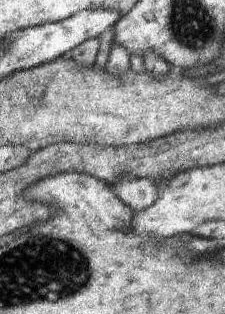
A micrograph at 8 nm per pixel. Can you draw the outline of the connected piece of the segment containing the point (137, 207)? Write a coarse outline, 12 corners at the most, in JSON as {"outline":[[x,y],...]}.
{"outline":[[123,176],[114,193],[134,212],[159,196],[150,178]]}

